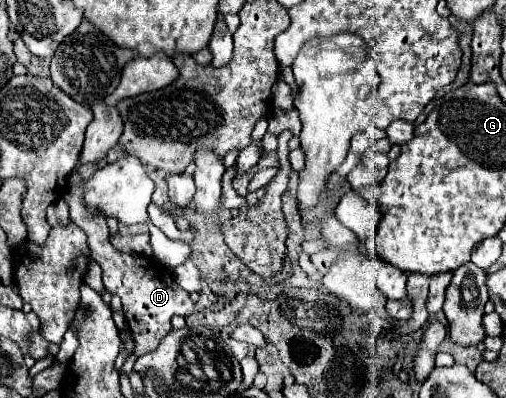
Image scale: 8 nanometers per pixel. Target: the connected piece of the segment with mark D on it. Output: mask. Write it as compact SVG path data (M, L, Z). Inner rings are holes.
M83 183L81 185L71 185L67 187L67 191L63 193L63 199L69 205L71 211L71 221L81 227L87 235L87 243L89 243L89 251L91 251L91 259L97 261L103 269L103 285L109 293L119 295L121 303L123 303L123 313L127 319L127 325L133 333L133 341L135 341L135 349L133 355L141 357L149 351L153 351L159 341L165 337L167 331L171 331L171 317L173 315L191 315L195 311L193 301L189 299L189 293L183 291L177 283L175 283L175 275L169 267L165 267L163 263L155 261L155 259L147 259L147 257L139 257L139 255L127 255L121 253L117 247L111 245L109 241L110 230L106 219L103 217L95 217L91 213L87 213L87 209L83 209Z

